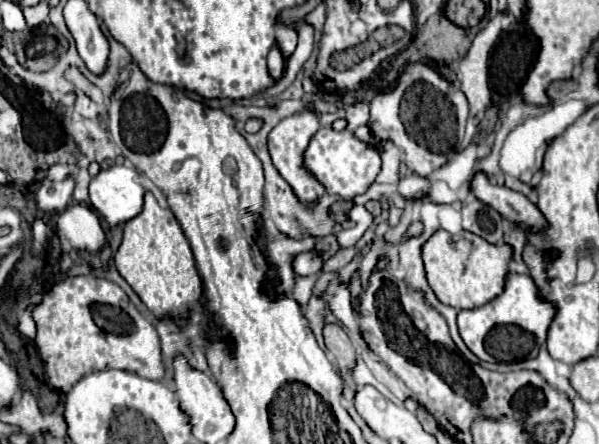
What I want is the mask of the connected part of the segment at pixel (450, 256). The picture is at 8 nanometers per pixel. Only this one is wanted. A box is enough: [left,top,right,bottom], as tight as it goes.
[421,231,511,309]

